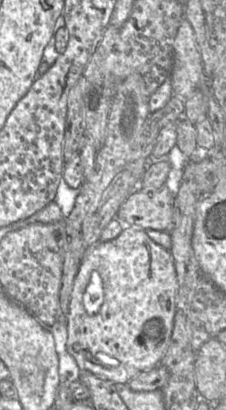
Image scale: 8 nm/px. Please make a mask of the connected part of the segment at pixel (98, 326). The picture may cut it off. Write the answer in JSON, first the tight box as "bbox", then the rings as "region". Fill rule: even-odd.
{"bbox":[66,226,178,384],"region":[[[125,226],[121,233],[113,240],[98,242],[85,253],[78,273],[75,277],[71,297],[66,315],[67,341],[66,350],[75,359],[80,370],[87,370],[94,375],[111,381],[115,384],[127,383],[136,375],[149,371],[160,364],[169,344],[174,327],[174,316],[176,312],[176,295],[178,292],[178,281],[174,258],[170,250],[155,243],[146,233],[145,229],[139,226]]]}

